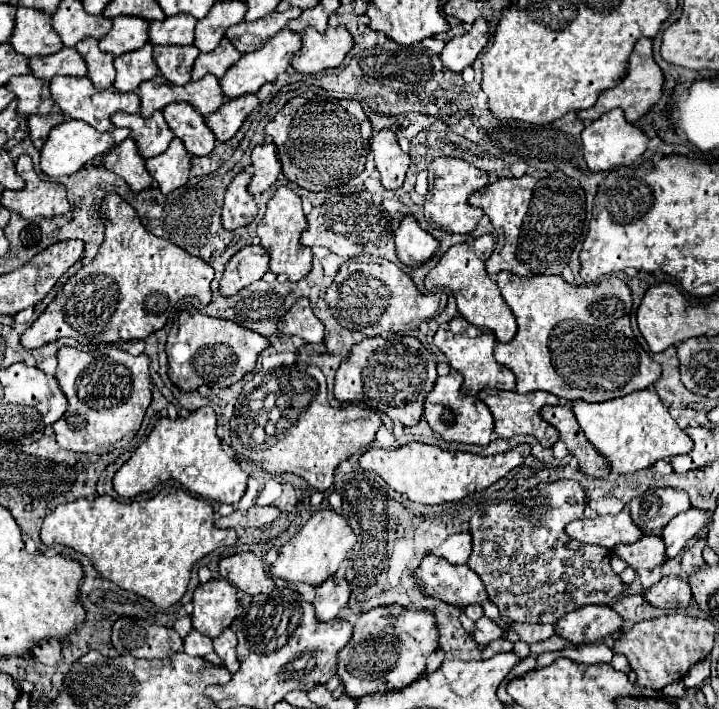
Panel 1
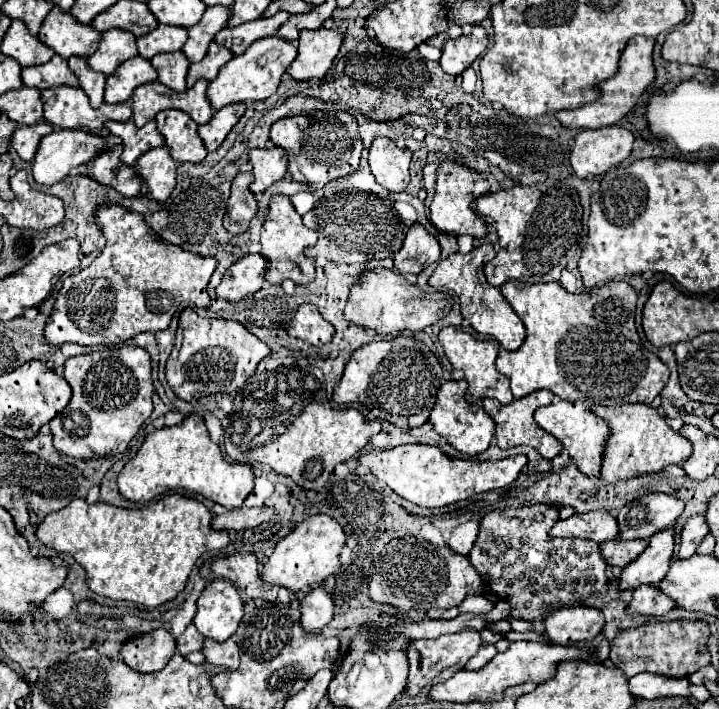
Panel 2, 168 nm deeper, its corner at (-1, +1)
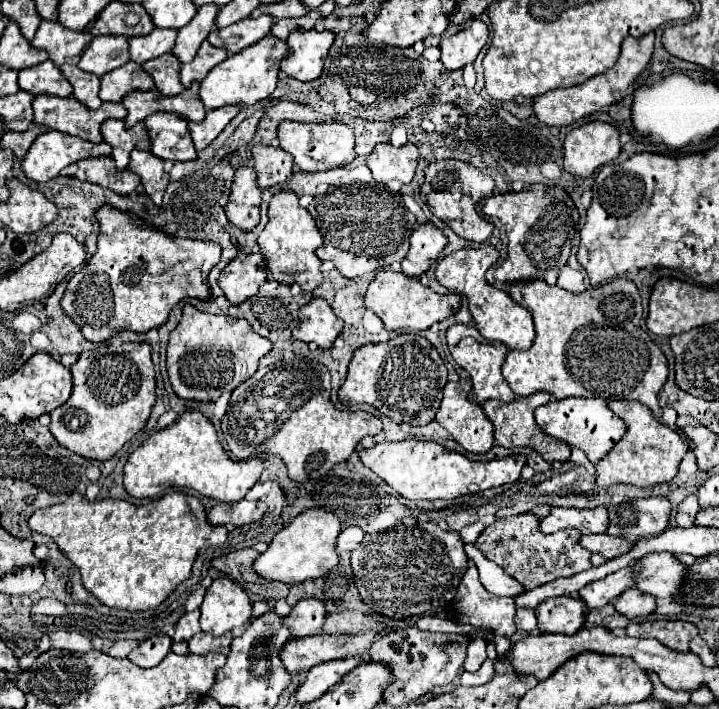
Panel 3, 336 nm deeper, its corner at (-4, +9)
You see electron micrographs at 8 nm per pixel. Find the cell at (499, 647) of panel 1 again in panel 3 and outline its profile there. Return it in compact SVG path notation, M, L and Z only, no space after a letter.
M473 638L469 642L469 648L467 648L467 658L463 662L463 670L469 670L469 672L477 672L481 668L481 664L485 662L487 654L485 654L485 640L483 638Z

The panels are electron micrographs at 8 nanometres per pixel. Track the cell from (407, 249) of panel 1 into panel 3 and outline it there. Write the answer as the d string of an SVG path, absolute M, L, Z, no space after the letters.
M423 224L411 232L409 240L411 248L403 258L401 266L405 276L419 280L431 268L433 260L441 254L441 250L447 246L447 238L437 226Z

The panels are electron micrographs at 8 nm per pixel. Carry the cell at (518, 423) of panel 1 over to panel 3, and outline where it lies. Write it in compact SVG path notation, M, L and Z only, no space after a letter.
M539 392L539 394L531 394L527 398L517 398L513 400L511 404L503 404L499 400L487 400L483 404L483 410L487 414L487 418L493 422L493 428L495 428L495 442L503 448L513 448L513 446L529 446L533 450L537 450L537 454L547 460L547 462L565 462L569 460L571 456L571 448L565 444L565 442L559 442L547 434L543 434L543 430L537 426L535 418L533 418L533 412L537 406L541 404L547 404L551 400L551 394L547 392Z

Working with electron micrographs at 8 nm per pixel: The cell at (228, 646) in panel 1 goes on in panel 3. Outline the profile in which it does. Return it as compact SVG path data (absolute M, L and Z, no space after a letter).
M231 632L223 634L223 636L213 636L213 634L195 634L195 638L191 638L187 642L189 652L191 654L207 654L207 652L221 652L227 654L231 648Z

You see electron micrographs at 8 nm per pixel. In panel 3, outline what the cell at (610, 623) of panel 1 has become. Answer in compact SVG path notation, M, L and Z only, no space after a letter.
M571 596L549 598L535 608L537 626L547 634L575 634L587 616L587 608L581 600L573 600Z

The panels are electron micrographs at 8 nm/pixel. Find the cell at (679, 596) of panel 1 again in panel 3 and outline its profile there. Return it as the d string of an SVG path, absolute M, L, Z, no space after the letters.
M629 588L615 600L615 610L619 614L627 616L629 620L639 618L639 616L647 616L655 610L655 598L651 594L643 594L641 590Z

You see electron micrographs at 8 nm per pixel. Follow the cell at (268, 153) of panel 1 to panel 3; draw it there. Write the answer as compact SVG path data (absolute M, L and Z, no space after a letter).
M255 144L251 152L255 160L259 188L271 188L275 184L291 180L291 168L293 168L291 154L287 154L281 148L263 146L263 144Z

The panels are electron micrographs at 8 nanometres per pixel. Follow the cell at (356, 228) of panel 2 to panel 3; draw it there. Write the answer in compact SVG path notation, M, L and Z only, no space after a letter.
M363 162L331 170L327 192L315 194L307 210L325 240L317 256L333 262L345 278L359 278L367 272L383 270L393 262L401 262L409 250L409 234L417 222L407 210L401 192L391 192L387 184L377 184Z

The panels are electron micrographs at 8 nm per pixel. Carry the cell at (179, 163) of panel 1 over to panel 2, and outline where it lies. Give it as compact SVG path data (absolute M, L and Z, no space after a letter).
M164 146L142 154L136 162L136 172L144 178L152 198L158 202L164 202L176 186L176 162L168 158Z

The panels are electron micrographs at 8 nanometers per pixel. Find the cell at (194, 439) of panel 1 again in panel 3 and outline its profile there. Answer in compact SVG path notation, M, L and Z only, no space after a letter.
M187 410L165 430L155 432L139 446L125 464L123 484L125 490L135 498L153 498L155 492L165 490L167 486L191 488L207 498L219 502L239 502L245 498L247 490L259 482L263 472L263 462L251 458L245 462L235 462L223 450L213 424L199 412Z

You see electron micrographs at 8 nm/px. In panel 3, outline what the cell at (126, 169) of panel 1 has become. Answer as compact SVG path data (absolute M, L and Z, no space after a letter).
M99 156L99 158L87 158L77 162L77 178L99 184L103 188L109 188L117 194L131 194L139 186L139 178L129 172L129 170L117 170L113 160L109 156Z

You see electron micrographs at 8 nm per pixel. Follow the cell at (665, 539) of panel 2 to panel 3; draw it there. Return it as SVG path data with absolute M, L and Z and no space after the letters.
M631 566L603 578L603 580L597 580L597 582L591 582L587 584L583 590L579 590L579 596L581 600L585 602L587 610L595 610L595 608L601 608L609 602L613 602L621 592L625 592L627 588L633 586L633 572L629 570Z

